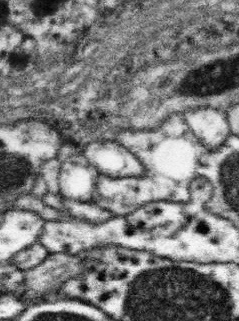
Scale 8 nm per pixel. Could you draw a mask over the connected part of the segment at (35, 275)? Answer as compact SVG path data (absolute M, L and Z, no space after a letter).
M47 254L40 265L26 272L24 279L25 293L35 297L43 297L55 289L61 289L69 279L81 279L81 275L87 275L92 268L90 259L78 255Z

